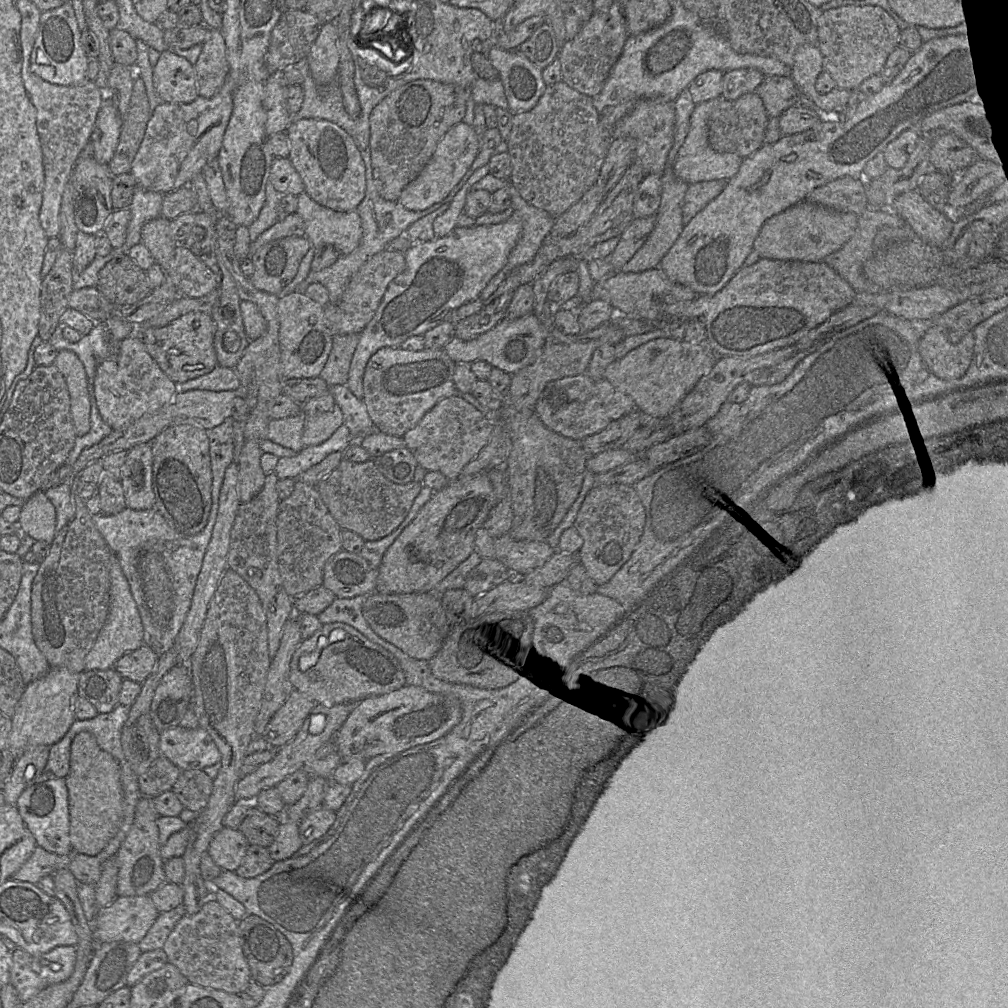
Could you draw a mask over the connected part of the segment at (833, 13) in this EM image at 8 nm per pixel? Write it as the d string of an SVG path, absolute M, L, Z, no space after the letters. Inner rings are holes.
M845 5L822 12L818 20L818 47L824 69L830 73L838 88L856 90L870 76L879 74L890 53L899 45L901 30L895 19L877 5Z

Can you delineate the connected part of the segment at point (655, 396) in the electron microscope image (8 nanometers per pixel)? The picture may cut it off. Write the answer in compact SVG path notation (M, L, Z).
M660 337L652 339L613 361L605 370L606 379L617 390L630 396L639 411L666 417L716 363L715 352L708 341L691 343L685 339Z

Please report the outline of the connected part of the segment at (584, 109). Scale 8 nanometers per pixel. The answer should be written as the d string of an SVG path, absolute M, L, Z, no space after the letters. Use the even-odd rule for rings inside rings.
M561 79L546 87L533 109L513 116L512 127L505 140L512 167L509 182L522 199L556 219L596 183L612 140L613 130L601 123L593 97L569 87Z

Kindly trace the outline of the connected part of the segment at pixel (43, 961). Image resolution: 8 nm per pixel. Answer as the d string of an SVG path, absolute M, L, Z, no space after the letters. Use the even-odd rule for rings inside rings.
M58 946L44 954L33 956L33 969L48 985L54 985L65 981L73 973L77 948Z

